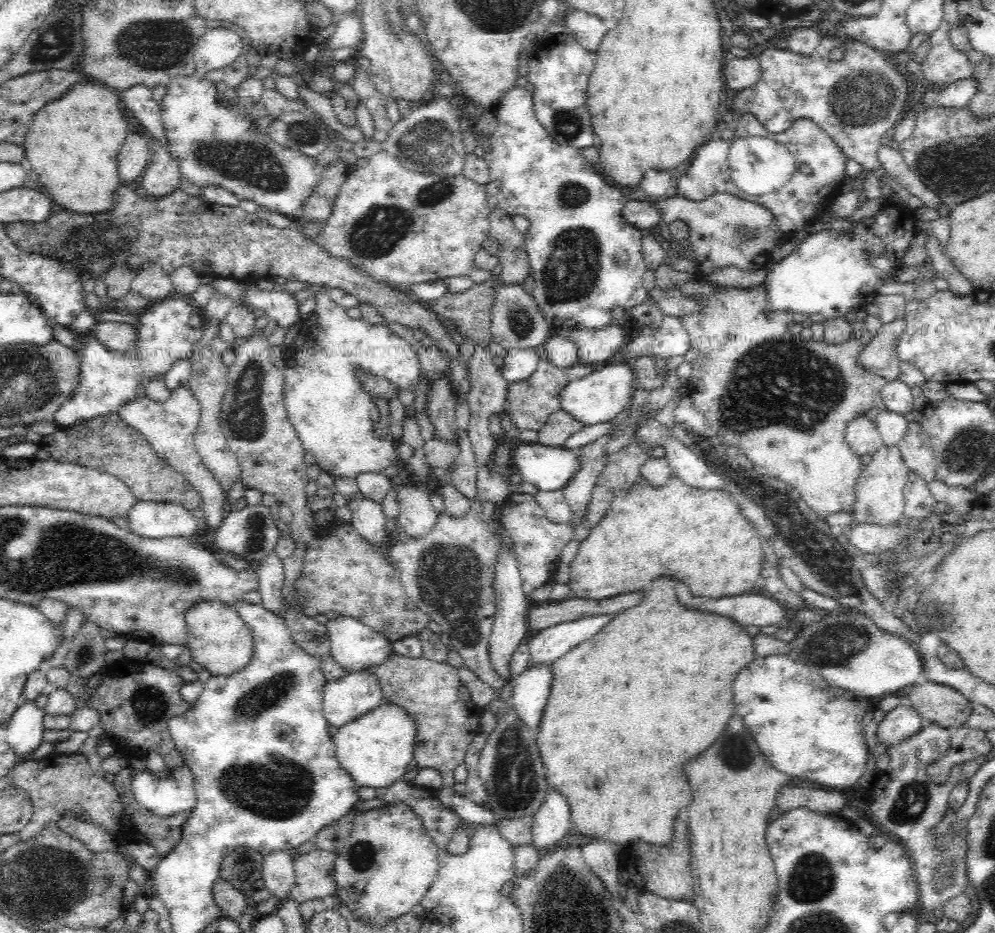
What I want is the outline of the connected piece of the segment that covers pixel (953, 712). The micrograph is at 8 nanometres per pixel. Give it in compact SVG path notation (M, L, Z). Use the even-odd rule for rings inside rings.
M932 681L913 686L905 701L925 722L949 731L967 724L973 705L955 688Z

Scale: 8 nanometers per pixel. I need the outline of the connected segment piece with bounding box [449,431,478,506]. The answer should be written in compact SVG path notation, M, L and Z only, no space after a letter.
M460 431L459 434L457 440L458 455L453 460L457 468L454 472L451 472L451 481L449 483L468 500L471 506L473 500L477 497L478 465L475 461L467 431Z

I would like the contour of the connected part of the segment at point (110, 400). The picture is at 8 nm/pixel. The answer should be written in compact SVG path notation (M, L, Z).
M178 293L174 294L172 298L166 298L164 302L158 302L158 304L150 304L148 308L137 313L140 318L140 328L138 330L138 353L134 353L130 358L128 355L122 355L118 352L111 352L109 348L105 348L98 340L93 332L88 333L88 336L82 340L83 336L80 336L82 344L77 349L79 358L81 360L79 365L79 380L77 386L74 387L74 392L70 394L68 401L64 402L55 414L54 422L57 425L72 426L78 421L86 421L96 417L116 413L116 410L128 402L130 398L134 396L142 396L144 391L140 389L141 379L145 377L154 377L155 375L164 375L171 370L172 365L175 362L186 361L186 356L190 354L192 347L196 345L197 341L202 336L202 328L192 329L188 322L190 320L190 314L197 312L197 309L192 304L192 300L189 297L184 297Z

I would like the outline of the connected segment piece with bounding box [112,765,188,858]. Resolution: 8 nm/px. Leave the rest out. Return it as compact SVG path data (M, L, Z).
M129 766L115 774L112 786L119 795L123 805L124 820L130 820L132 828L142 834L140 838L148 842L149 846L156 848L161 858L166 858L181 840L181 832L187 813L172 818L157 818L152 812L145 810L136 802L131 790L133 769Z

